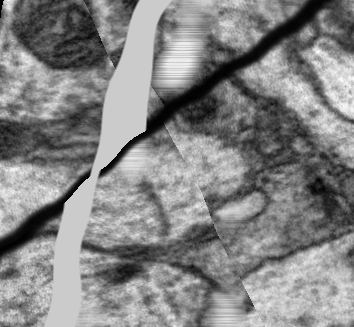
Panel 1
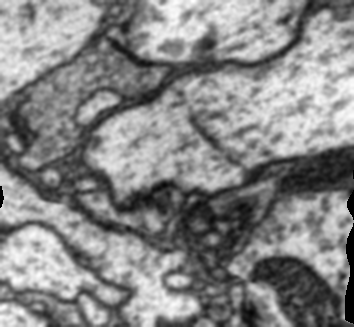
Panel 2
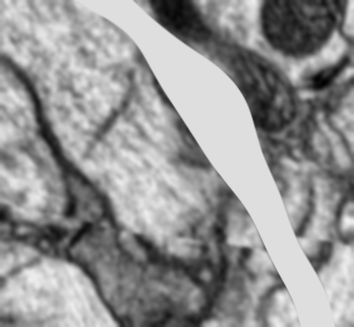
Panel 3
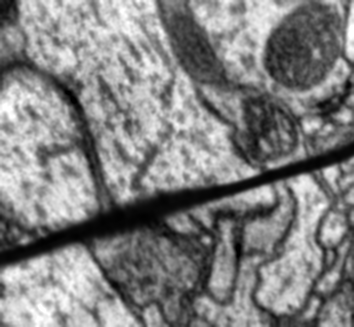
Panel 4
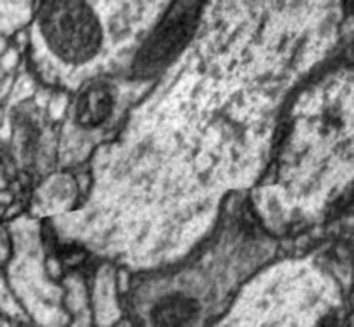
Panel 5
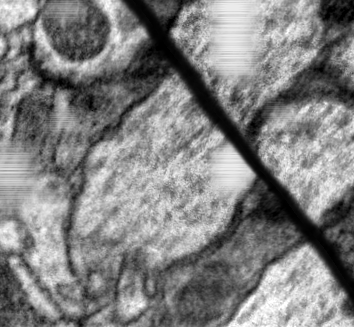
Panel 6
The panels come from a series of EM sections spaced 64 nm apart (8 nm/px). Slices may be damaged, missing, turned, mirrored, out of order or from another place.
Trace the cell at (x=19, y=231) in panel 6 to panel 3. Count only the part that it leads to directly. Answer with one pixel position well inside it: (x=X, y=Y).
(x=351, y=219)

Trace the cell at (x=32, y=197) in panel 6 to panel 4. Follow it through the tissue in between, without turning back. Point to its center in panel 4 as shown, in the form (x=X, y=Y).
(x=286, y=282)

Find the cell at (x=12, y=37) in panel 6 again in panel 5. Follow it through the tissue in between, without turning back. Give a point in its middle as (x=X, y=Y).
(x=7, y=60)

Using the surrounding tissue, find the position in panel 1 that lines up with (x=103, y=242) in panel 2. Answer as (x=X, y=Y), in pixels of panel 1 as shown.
(x=282, y=87)

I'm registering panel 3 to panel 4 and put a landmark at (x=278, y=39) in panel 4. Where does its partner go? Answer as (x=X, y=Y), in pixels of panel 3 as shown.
(x=275, y=9)

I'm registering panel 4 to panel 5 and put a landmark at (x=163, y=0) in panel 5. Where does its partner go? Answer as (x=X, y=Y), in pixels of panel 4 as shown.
(x=202, y=15)

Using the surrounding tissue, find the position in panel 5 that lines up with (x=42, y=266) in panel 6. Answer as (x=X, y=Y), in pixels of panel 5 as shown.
(x=20, y=275)

